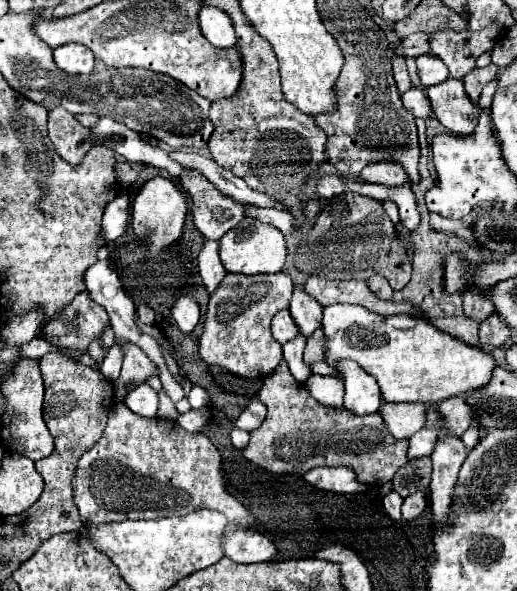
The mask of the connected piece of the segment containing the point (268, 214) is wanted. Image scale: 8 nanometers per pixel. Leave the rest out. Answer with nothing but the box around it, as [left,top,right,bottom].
[246,204,298,236]

